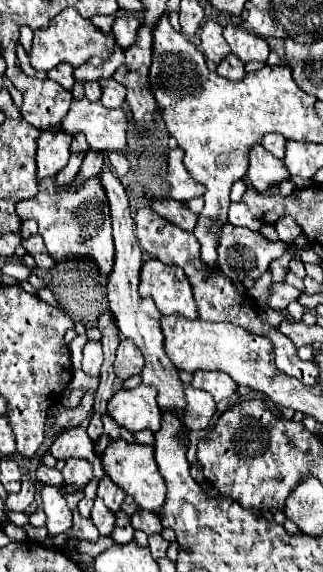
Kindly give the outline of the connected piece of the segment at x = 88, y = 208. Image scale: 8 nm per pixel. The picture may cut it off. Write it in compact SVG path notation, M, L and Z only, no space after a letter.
M43 179L39 181L39 193L33 199L17 203L17 215L23 221L35 219L39 223L39 235L55 261L65 261L69 257L91 257L95 259L101 275L111 273L115 247L111 237L109 207L99 179L91 179L83 187L75 187L75 183L71 183L61 191L55 187L53 179Z

